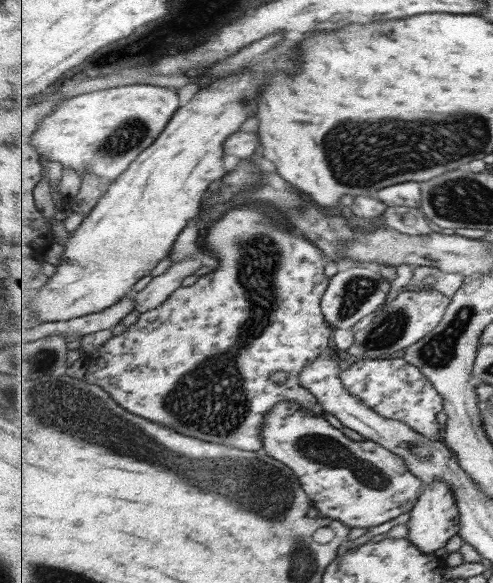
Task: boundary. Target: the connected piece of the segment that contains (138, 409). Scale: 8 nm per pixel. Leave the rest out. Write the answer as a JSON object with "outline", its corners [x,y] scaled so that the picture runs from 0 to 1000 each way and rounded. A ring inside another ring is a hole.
{"outline":[[[489,352],[473,362],[465,362],[456,372],[448,369],[448,376],[442,376],[422,395],[416,413],[418,424],[428,427],[440,443],[442,456],[430,467],[404,475],[389,491],[367,491],[357,496],[339,511],[339,516],[318,530],[308,530],[296,539],[284,539],[276,554],[266,557],[264,563],[237,566],[231,578],[201,599],[201,607],[187,609],[197,630],[185,630],[181,638],[172,640],[172,652],[183,659],[203,660],[201,664],[221,671],[225,683],[233,684],[233,690],[241,695],[249,695],[258,705],[266,705],[274,712],[286,712],[294,719],[331,726],[331,729],[339,729],[339,732],[347,732],[363,743],[404,750],[412,756],[428,756],[428,760],[452,760],[452,763],[485,767],[485,770],[497,770],[497,774],[525,774],[525,770],[533,774],[535,750],[531,736],[538,732],[546,705],[554,705],[574,688],[606,691],[611,702],[625,703],[639,691],[645,691],[645,683],[627,667],[615,664],[609,647],[623,628],[635,624],[649,611],[669,605],[667,588],[671,588],[677,566],[671,564],[669,551],[663,551],[653,532],[653,509],[669,487],[669,475],[661,470],[661,453],[667,444],[657,431],[627,408],[611,400],[604,401],[598,395],[562,386],[542,365],[521,358],[521,355],[509,355],[509,352]],[[566,636],[586,643],[580,655],[558,659],[546,654],[550,643]]]}

